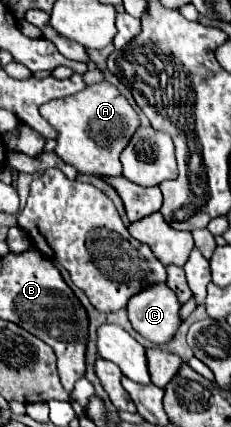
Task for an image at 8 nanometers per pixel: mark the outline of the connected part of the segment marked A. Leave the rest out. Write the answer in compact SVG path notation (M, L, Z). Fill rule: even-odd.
M107 81L87 85L81 93L53 99L41 107L41 115L47 117L49 125L57 131L57 147L53 149L65 163L73 165L77 173L119 177L121 161L119 155L129 145L129 137L137 131L139 115L119 89Z

